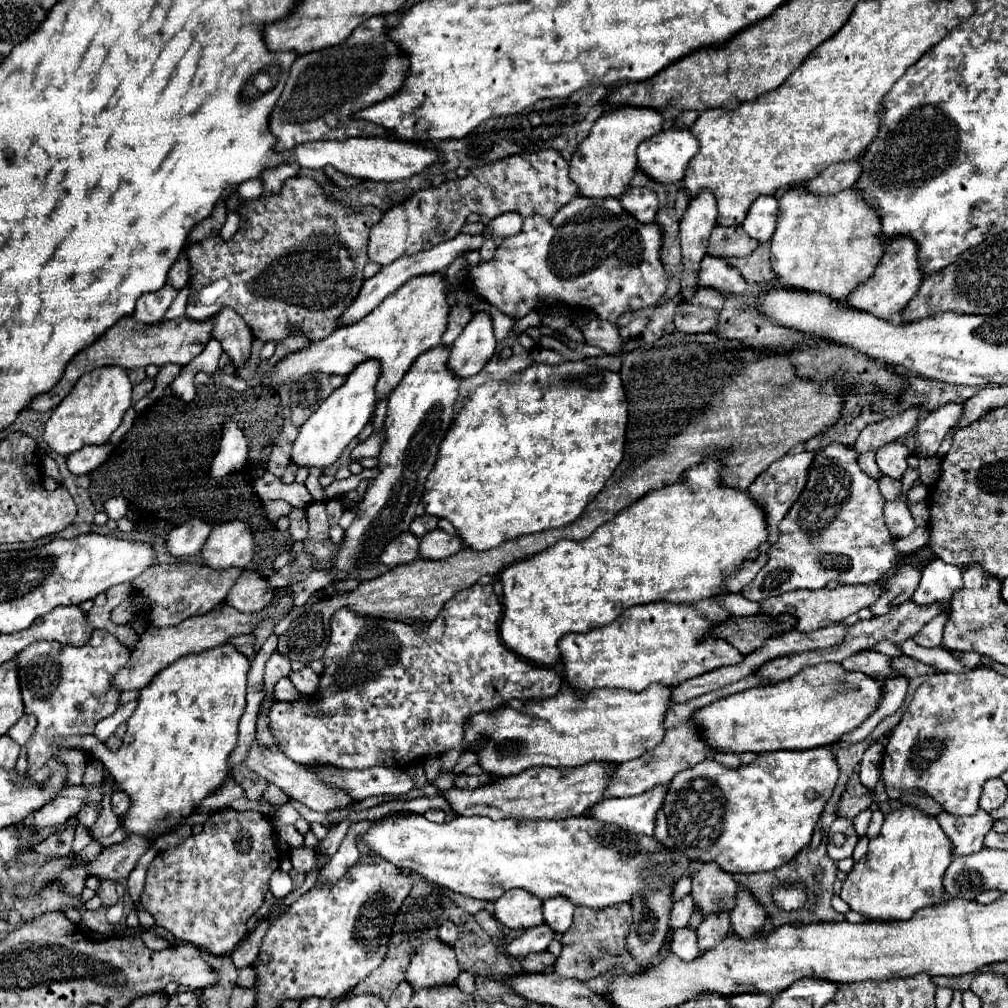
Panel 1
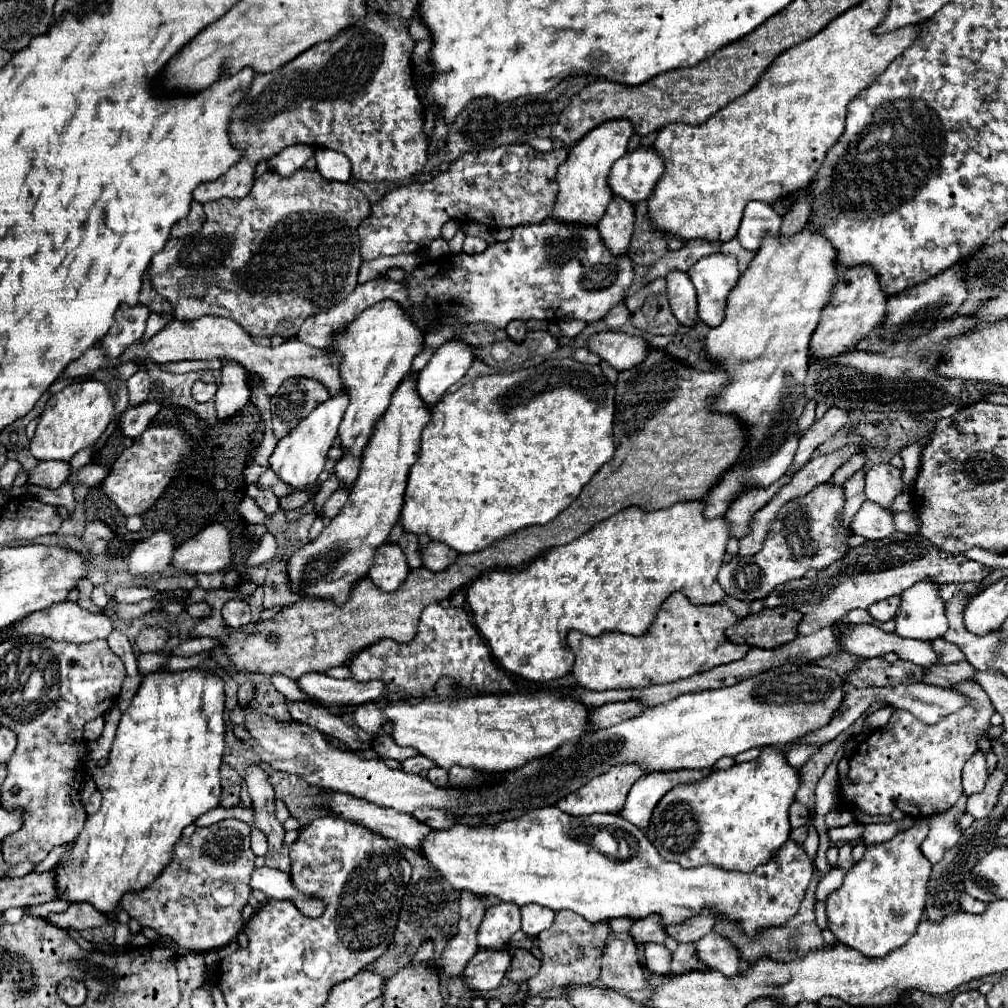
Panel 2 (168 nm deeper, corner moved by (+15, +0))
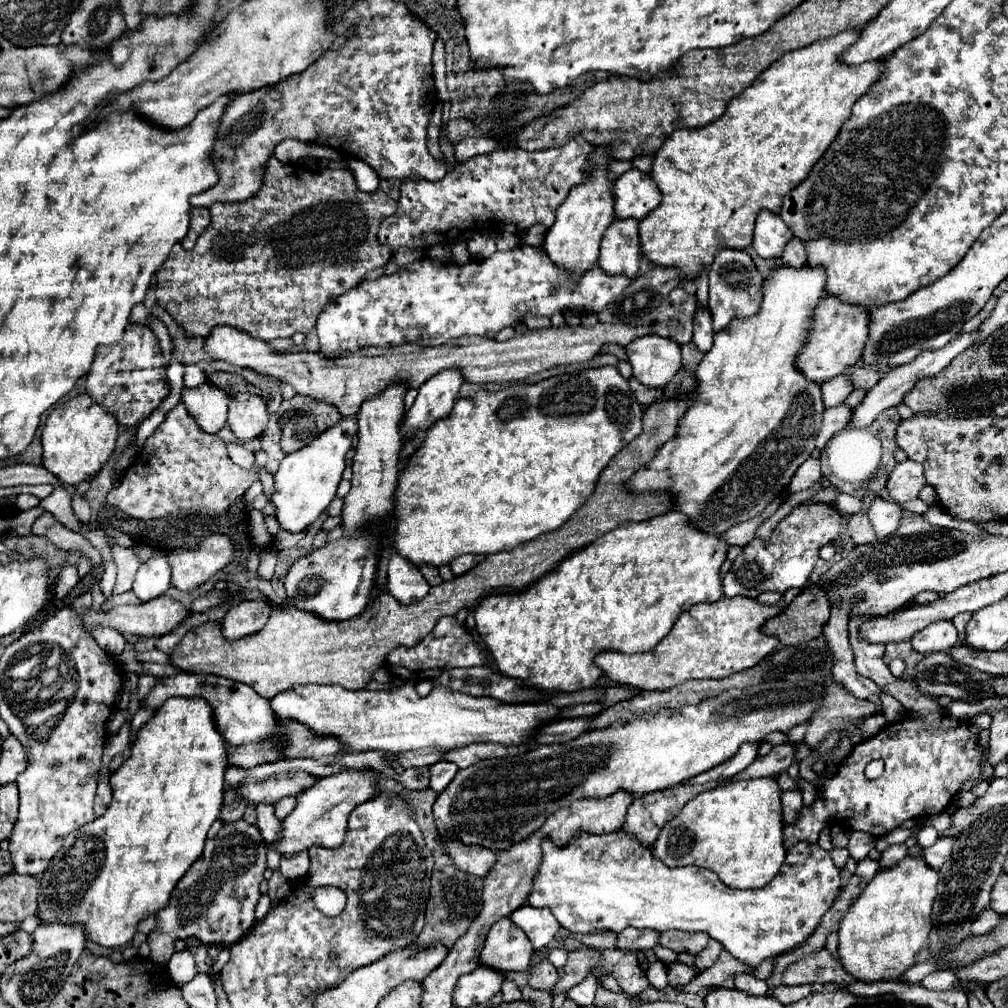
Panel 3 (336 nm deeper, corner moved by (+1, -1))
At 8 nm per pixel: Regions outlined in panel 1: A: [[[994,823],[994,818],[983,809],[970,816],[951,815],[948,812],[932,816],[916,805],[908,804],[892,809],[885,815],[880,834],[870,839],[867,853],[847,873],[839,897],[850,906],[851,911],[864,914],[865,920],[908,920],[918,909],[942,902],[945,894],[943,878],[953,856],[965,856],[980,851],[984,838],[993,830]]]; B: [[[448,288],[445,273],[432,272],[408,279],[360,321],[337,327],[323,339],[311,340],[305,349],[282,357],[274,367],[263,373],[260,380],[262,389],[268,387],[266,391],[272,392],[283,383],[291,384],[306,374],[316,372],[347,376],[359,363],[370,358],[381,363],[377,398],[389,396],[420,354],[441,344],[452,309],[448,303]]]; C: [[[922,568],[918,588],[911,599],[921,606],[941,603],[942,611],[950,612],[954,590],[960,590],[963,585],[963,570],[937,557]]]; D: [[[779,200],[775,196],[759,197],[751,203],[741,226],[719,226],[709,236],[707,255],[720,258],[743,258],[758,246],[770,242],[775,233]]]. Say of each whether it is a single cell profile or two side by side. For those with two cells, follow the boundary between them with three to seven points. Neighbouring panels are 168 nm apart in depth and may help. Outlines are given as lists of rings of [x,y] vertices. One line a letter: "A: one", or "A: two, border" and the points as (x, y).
A: two, border (935, 816), (939, 826), (951, 840), (953, 855)
B: one
C: one
D: two, border (741, 226), (748, 235), (761, 243)

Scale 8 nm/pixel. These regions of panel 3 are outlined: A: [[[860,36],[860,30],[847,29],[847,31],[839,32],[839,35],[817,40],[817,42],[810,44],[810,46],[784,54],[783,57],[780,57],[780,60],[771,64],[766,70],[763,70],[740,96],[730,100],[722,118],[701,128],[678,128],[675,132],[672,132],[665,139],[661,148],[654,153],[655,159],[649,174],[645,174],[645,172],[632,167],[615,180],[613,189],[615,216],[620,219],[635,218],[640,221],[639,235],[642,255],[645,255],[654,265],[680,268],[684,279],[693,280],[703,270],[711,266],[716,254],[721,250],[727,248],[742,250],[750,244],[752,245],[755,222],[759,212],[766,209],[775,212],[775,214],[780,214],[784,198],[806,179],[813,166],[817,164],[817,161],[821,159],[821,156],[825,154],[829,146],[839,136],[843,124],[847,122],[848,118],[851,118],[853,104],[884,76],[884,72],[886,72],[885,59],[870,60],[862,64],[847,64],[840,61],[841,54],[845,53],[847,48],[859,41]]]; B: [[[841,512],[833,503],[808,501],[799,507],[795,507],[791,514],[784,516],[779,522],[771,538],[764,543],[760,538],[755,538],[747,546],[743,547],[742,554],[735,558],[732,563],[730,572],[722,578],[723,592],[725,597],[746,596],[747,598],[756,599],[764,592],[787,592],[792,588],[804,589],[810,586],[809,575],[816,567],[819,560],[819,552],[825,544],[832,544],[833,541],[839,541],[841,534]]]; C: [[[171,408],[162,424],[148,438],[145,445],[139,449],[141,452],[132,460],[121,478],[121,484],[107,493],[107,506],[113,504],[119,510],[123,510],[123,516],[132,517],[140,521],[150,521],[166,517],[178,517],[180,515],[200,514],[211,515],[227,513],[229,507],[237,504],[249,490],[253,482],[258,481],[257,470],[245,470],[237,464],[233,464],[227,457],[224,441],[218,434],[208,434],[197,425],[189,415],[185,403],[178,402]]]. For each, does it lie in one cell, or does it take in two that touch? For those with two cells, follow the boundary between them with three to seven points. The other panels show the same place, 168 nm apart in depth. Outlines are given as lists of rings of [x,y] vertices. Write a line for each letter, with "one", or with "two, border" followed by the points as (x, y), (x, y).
A: two, border (650, 173), (660, 191), (661, 198), (659, 203), (639, 220)
B: one
C: one

